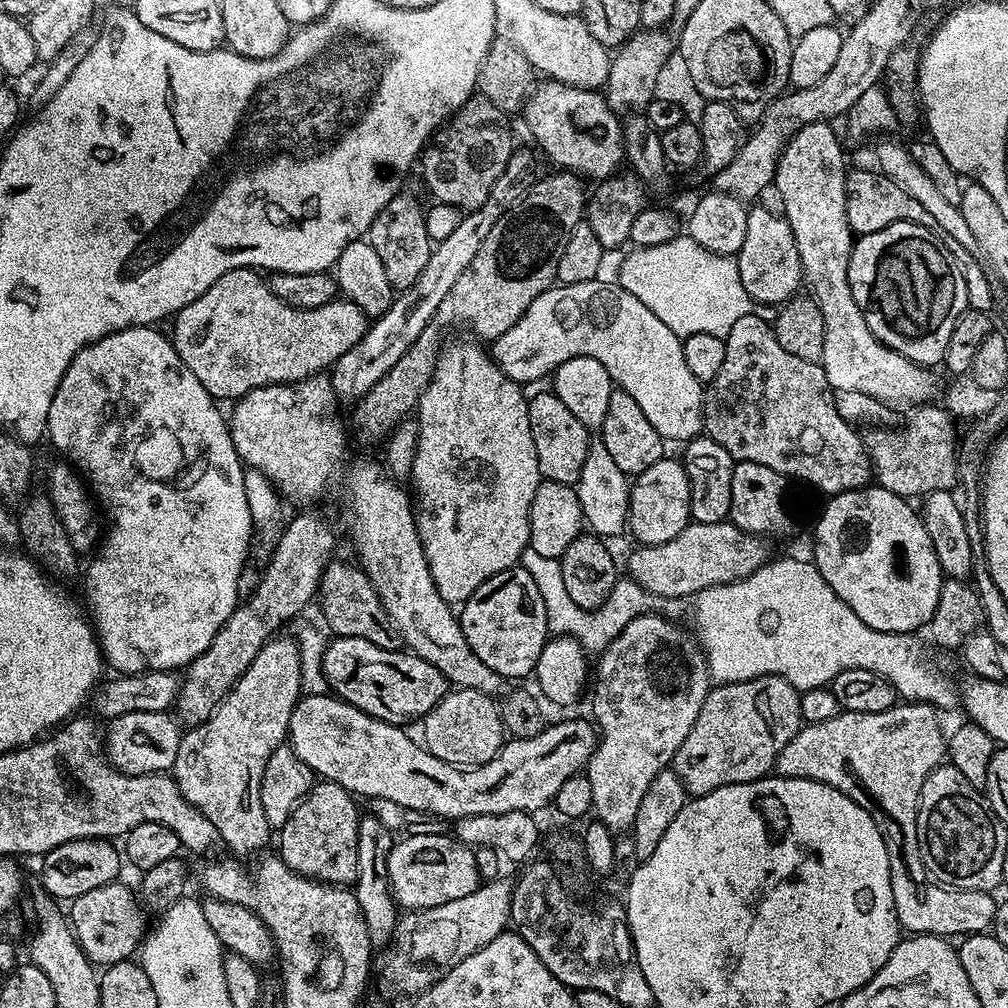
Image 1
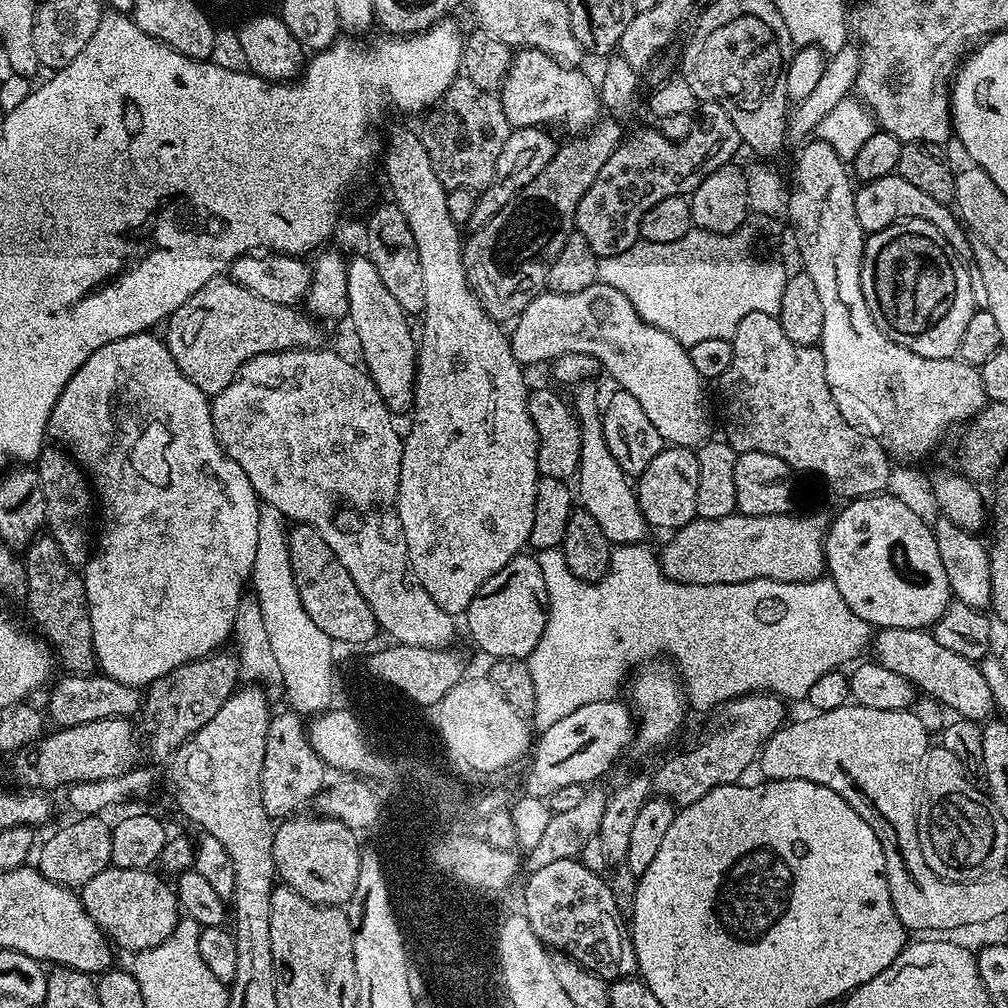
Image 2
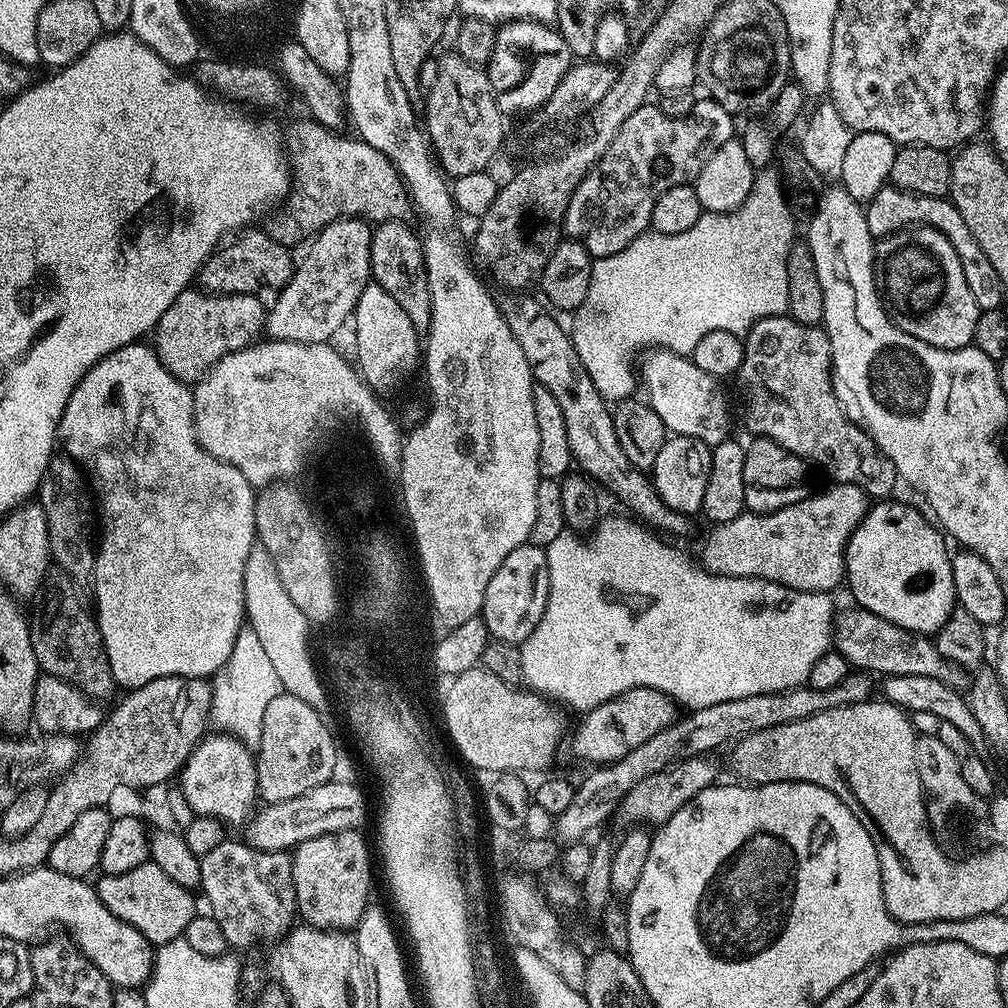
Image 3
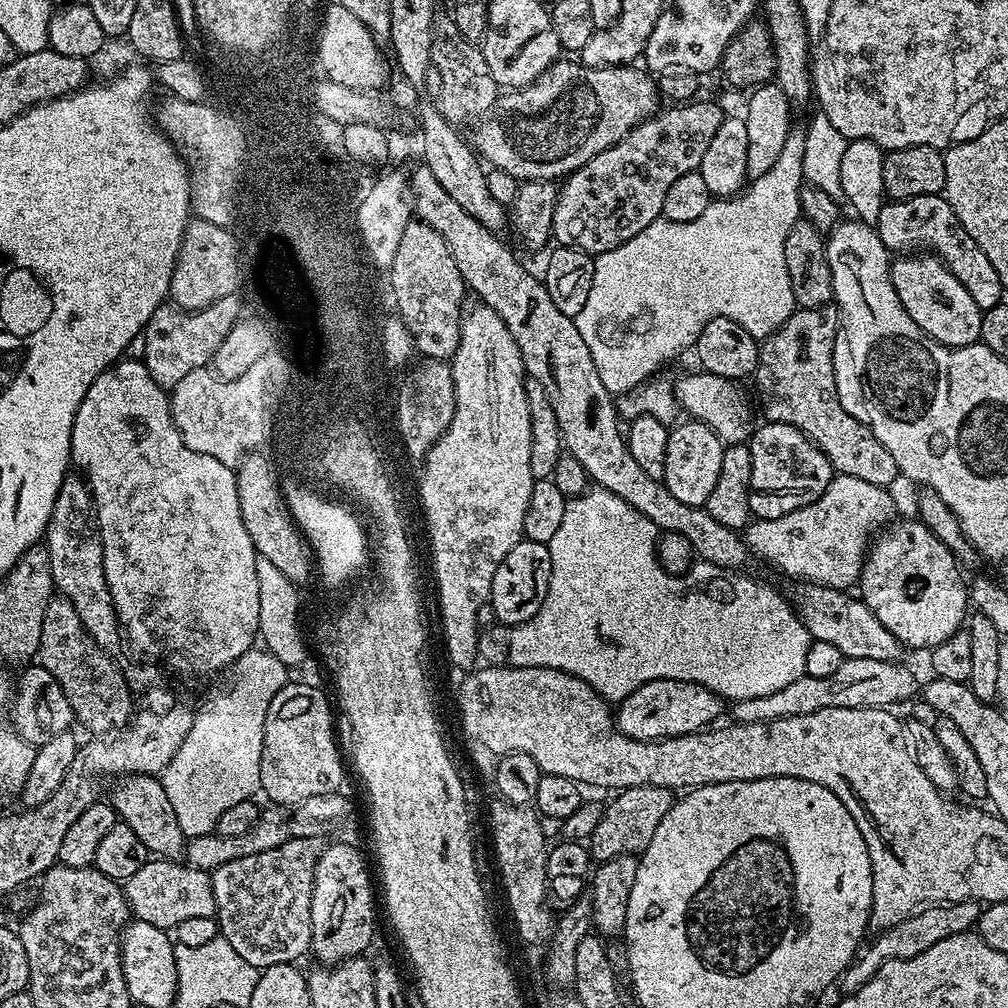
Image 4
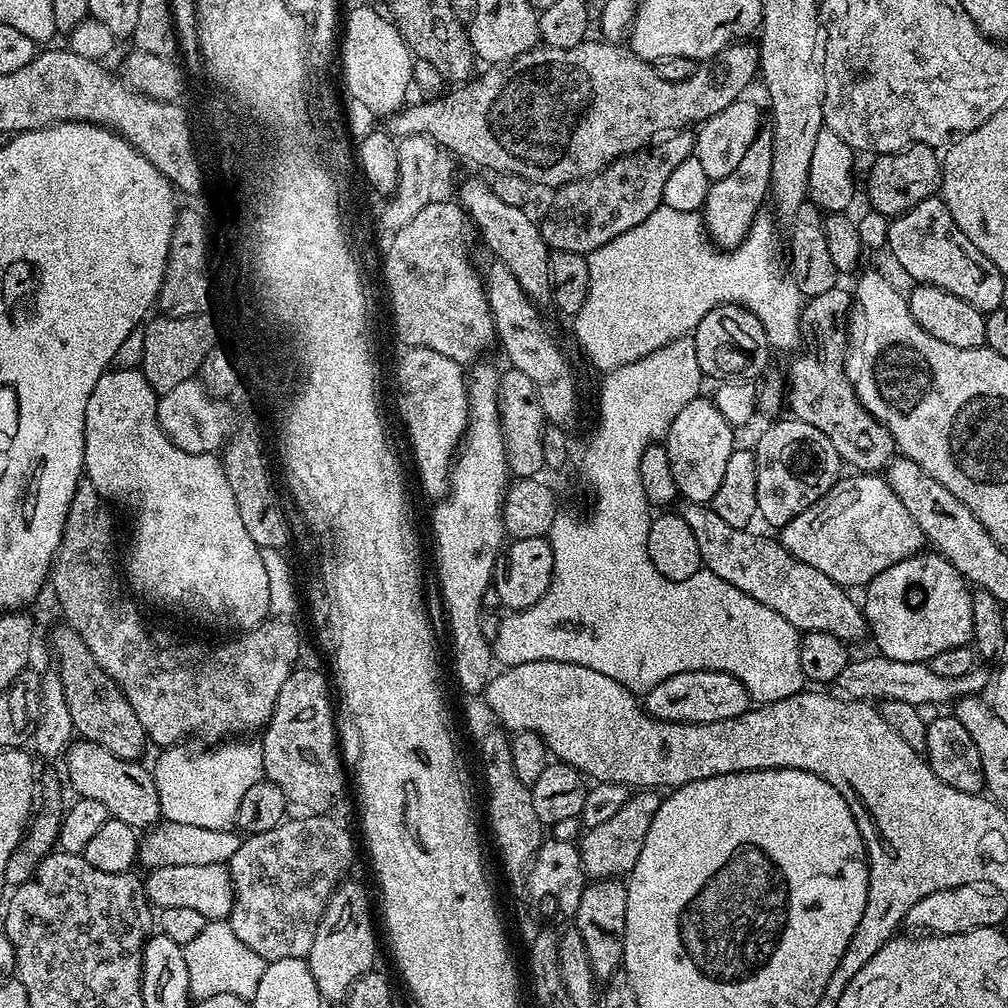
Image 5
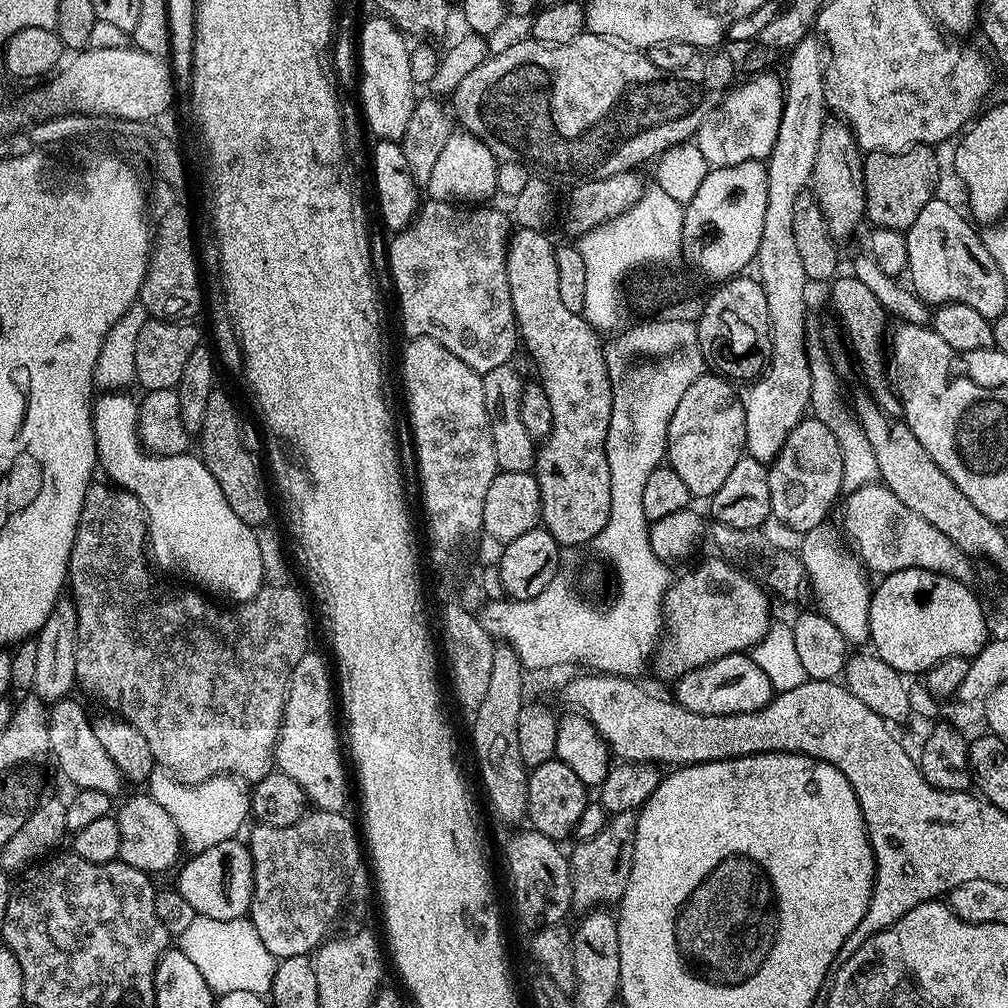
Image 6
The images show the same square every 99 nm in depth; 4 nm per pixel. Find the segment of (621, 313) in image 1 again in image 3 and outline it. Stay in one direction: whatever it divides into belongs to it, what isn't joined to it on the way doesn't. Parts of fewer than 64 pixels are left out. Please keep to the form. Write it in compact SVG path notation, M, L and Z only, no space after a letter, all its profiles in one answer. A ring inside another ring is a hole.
M665 348L647 349L643 356L638 362L638 374L643 387L645 384L648 390L648 403L662 418L667 431L677 436L698 438L709 447L718 445L729 437L728 400L717 377L699 369L689 357L666 351Z

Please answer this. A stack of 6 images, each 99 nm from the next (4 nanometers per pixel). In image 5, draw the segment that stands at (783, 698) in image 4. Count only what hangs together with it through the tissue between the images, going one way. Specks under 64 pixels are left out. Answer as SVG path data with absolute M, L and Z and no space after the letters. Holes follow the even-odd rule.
M879 654L873 656L864 656L861 660L853 659L838 674L834 681L835 687L840 687L839 691L845 697L853 700L862 700L865 702L879 702L885 700L897 700L898 702L910 702L918 705L922 702L934 702L941 706L951 705L964 696L974 696L984 691L990 684L990 672L987 672L983 666L971 668L962 678L942 678L942 674L934 674L927 663L918 662L894 662L890 658Z

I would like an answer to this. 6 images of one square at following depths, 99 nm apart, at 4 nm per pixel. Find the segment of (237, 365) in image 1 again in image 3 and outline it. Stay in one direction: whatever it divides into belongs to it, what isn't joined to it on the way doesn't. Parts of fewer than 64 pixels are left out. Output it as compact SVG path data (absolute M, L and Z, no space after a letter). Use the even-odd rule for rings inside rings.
M190 286L174 302L170 302L170 310L162 314L162 318L154 329L154 347L162 366L170 370L178 379L185 382L199 382L218 361L226 354L239 352L240 349L249 347L257 339L259 332L266 328L266 304L260 301L256 294L213 294L207 290L195 292L195 287Z

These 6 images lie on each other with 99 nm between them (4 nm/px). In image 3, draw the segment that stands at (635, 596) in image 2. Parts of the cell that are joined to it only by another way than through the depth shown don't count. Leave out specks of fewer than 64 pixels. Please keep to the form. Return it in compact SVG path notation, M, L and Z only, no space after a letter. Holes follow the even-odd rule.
M605 515L595 528L591 529L589 540L583 540L583 535L577 534L572 530L565 530L562 534L558 534L558 538L554 538L554 542L550 542L546 549L546 562L550 570L550 594L546 602L546 610L542 614L542 622L538 622L538 626L534 626L534 634L530 634L530 638L526 638L523 644L519 645L520 657L522 658L522 674L524 675L523 683L527 685L533 692L539 692L541 696L553 701L559 702L565 709L573 708L577 714L588 712L592 708L597 708L602 702L610 702L610 698L618 698L618 694L622 694L626 690L634 690L635 688L653 688L654 690L662 690L677 705L683 706L685 709L695 710L697 708L705 708L706 706L718 706L718 702L730 702L734 698L750 698L750 694L774 694L775 692L785 692L791 688L799 688L807 685L810 669L814 666L814 662L818 662L818 658L822 658L822 654L826 654L834 644L834 611L832 612L832 596L826 592L799 592L798 590L790 590L781 584L775 584L769 580L755 580L752 576L718 576L714 572L706 572L703 567L698 566L695 559L692 560L680 548L675 548L672 544L667 544L652 528L645 526L641 521L635 518L624 516L608 516Z

